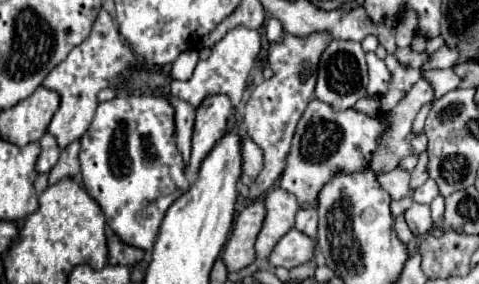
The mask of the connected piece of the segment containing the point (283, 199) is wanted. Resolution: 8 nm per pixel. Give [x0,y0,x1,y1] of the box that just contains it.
[255,187,299,261]

